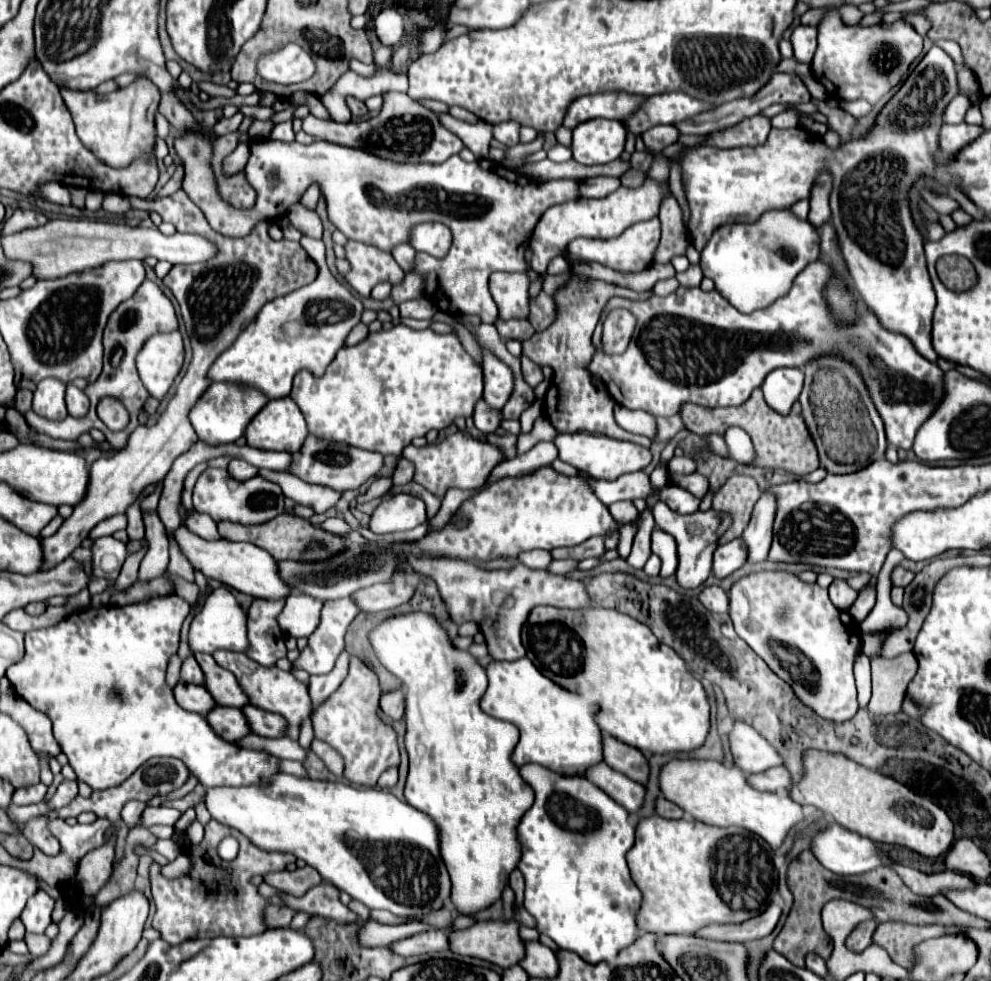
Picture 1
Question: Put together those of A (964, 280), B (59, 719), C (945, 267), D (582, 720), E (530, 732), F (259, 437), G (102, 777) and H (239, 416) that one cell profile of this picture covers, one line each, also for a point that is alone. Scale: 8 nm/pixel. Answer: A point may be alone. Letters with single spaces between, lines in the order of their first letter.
A C
B G
D E
F
H

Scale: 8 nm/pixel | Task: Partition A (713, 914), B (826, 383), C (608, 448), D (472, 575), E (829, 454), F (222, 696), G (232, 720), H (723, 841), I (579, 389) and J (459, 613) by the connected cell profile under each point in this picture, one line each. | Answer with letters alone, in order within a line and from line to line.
A H
B E
C
D J
F
G
I

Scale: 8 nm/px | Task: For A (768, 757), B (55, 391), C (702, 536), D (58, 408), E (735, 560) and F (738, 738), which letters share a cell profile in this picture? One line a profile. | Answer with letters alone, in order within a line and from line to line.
A F
B D
C
E

